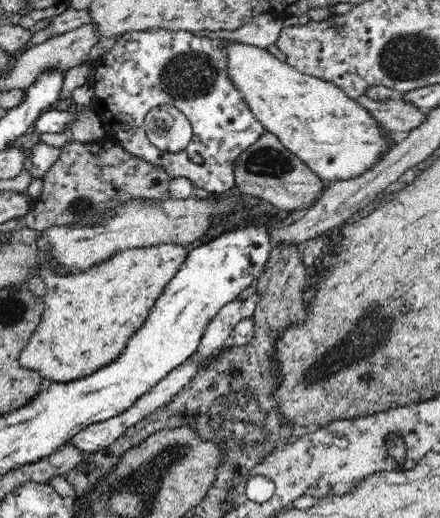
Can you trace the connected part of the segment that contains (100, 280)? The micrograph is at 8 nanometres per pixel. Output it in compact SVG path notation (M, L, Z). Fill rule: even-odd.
M156 244L122 250L88 272L78 275L58 276L50 268L41 267L40 277L47 286L43 296L43 317L20 353L20 366L35 370L45 383L59 383L84 378L112 362L124 350L130 337L144 324L148 311L186 262L187 254L186 247L179 244Z

